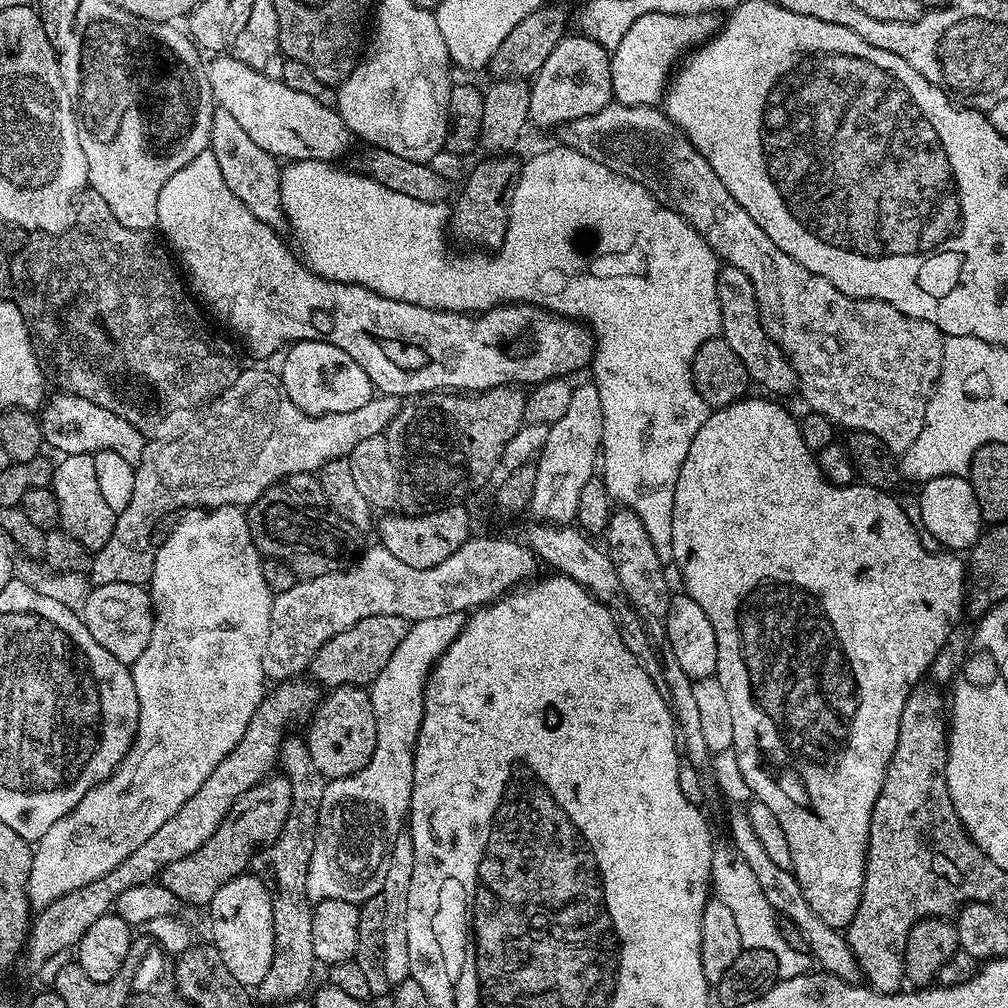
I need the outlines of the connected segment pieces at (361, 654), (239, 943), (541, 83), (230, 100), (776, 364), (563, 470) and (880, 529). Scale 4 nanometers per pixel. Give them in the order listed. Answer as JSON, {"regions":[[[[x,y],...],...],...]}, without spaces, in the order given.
{"regions":[[[[394,614],[362,618],[362,622],[342,630],[342,634],[334,634],[330,642],[326,642],[317,650],[310,665],[310,673],[312,672],[313,676],[311,679],[328,690],[339,688],[342,684],[371,685],[382,666],[390,662],[390,654],[394,654],[394,650],[398,650],[399,644],[402,643],[402,638],[406,638],[409,627],[409,621]]],[[[241,874],[233,880],[227,880],[214,894],[214,898],[206,906],[208,912],[208,928],[212,931],[210,943],[213,948],[222,954],[222,962],[230,969],[230,974],[242,985],[243,988],[255,990],[266,978],[270,970],[270,962],[274,962],[274,910],[272,909],[272,895],[263,880],[255,874]]],[[[583,34],[565,35],[564,39],[550,50],[546,62],[535,73],[530,87],[528,119],[535,124],[563,126],[586,114],[596,114],[613,99],[612,61],[609,49]]],[[[220,54],[213,60],[216,61],[206,68],[213,101],[225,108],[271,156],[284,162],[336,162],[344,147],[353,143],[352,131],[335,107],[310,98],[310,94],[290,90],[283,80],[271,80],[264,76],[268,74],[246,66],[231,54]]],[[[724,264],[716,274],[716,301],[720,307],[720,336],[738,354],[742,366],[746,366],[748,379],[753,385],[761,384],[765,393],[788,392],[797,387],[796,375],[784,352],[766,334],[760,321],[758,306],[754,298],[754,286],[740,268]]],[[[595,383],[576,384],[570,394],[570,406],[562,418],[551,421],[546,446],[535,461],[536,477],[530,501],[530,512],[533,512],[537,521],[551,521],[557,524],[571,525],[577,519],[580,510],[580,499],[586,482],[594,479],[595,470],[598,468],[598,457],[602,452],[604,439],[604,415],[602,414],[602,398],[598,398]]],[[[745,398],[737,400],[735,404],[727,404],[725,408],[715,409],[708,417],[706,422],[698,430],[698,434],[694,434],[694,442],[690,442],[690,450],[686,454],[686,458],[680,467],[680,473],[676,479],[676,489],[674,490],[674,514],[672,515],[672,558],[671,563],[676,564],[676,568],[680,571],[680,580],[684,583],[683,591],[690,597],[694,598],[694,602],[698,602],[702,606],[702,611],[706,613],[706,618],[710,618],[710,626],[714,626],[714,638],[718,638],[718,662],[716,663],[716,681],[722,686],[722,690],[726,690],[726,702],[730,706],[730,719],[734,725],[734,742],[731,749],[736,753],[738,758],[738,770],[742,770],[742,778],[744,779],[743,787],[749,788],[755,799],[761,800],[766,806],[770,806],[774,818],[778,818],[778,826],[782,826],[782,834],[786,834],[786,842],[790,848],[790,858],[792,859],[791,872],[796,876],[798,886],[802,886],[802,894],[806,898],[806,902],[810,906],[810,910],[814,910],[814,914],[818,914],[818,918],[822,918],[822,922],[826,922],[826,926],[837,930],[847,929],[849,922],[854,918],[854,914],[858,910],[858,902],[862,894],[862,886],[864,885],[864,862],[862,854],[868,850],[868,827],[870,826],[870,814],[874,810],[874,802],[878,798],[878,794],[882,790],[882,782],[884,781],[884,771],[890,762],[890,758],[894,754],[894,746],[898,738],[898,722],[902,718],[902,706],[906,702],[908,692],[913,688],[913,682],[921,679],[920,674],[936,660],[936,655],[940,652],[940,647],[948,640],[948,635],[952,632],[952,627],[960,620],[960,615],[963,617],[966,612],[966,564],[963,559],[960,560],[959,555],[953,554],[948,550],[939,550],[936,552],[927,552],[920,548],[922,539],[921,533],[918,531],[917,525],[913,520],[907,517],[903,512],[903,507],[900,505],[899,499],[896,496],[892,497],[887,491],[879,488],[873,488],[864,482],[856,482],[860,484],[831,484],[824,477],[822,469],[816,465],[813,449],[806,446],[806,442],[802,442],[802,434],[800,433],[800,425],[797,417],[791,416],[786,409],[780,404],[775,404],[775,399],[764,398],[768,400],[751,400]]]]}

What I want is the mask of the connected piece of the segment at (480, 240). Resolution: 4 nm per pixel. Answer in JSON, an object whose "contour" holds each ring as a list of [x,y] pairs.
{"contour":[[[492,154],[481,164],[471,165],[470,171],[462,181],[464,189],[456,200],[456,208],[451,209],[450,224],[457,228],[472,246],[479,246],[484,250],[499,249],[504,241],[504,234],[508,229],[508,207],[520,177],[521,161],[515,160],[512,154]]]}

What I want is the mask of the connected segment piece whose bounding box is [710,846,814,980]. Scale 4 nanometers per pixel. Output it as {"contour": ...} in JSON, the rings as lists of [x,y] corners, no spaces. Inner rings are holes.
{"contour":[[[713,847],[711,891],[715,899],[726,902],[726,907],[734,914],[734,922],[738,925],[741,948],[754,950],[770,950],[774,954],[776,974],[780,980],[789,980],[799,976],[807,976],[814,961],[807,951],[789,946],[778,930],[778,914],[766,902],[762,894],[762,886],[758,886],[758,878],[750,871],[750,866],[741,858],[740,853],[731,847]]]}

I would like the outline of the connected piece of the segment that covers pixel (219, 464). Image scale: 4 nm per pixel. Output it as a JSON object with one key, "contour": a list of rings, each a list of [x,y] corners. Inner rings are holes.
{"contour":[[[248,368],[244,372],[243,369],[230,387],[211,400],[182,412],[169,412],[163,417],[165,420],[156,428],[157,436],[145,443],[142,458],[135,465],[134,495],[130,497],[130,506],[126,506],[126,510],[117,515],[110,542],[106,542],[106,546],[102,546],[102,550],[92,557],[91,583],[98,585],[126,582],[147,585],[154,570],[152,531],[167,512],[176,512],[179,508],[211,510],[253,504],[281,478],[299,472],[316,474],[326,462],[345,459],[354,450],[354,446],[358,446],[358,442],[381,435],[396,417],[400,406],[401,401],[397,397],[376,394],[366,402],[366,406],[358,406],[358,410],[312,416],[294,406],[290,394],[286,394],[275,371]]]}

